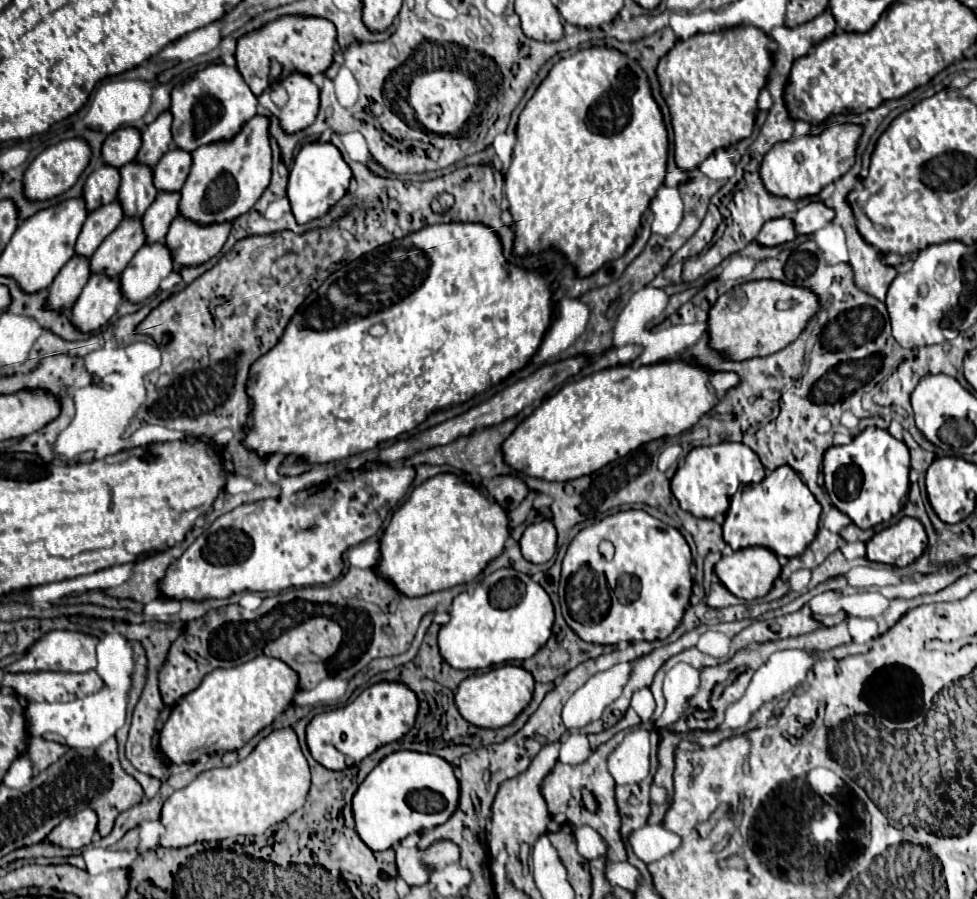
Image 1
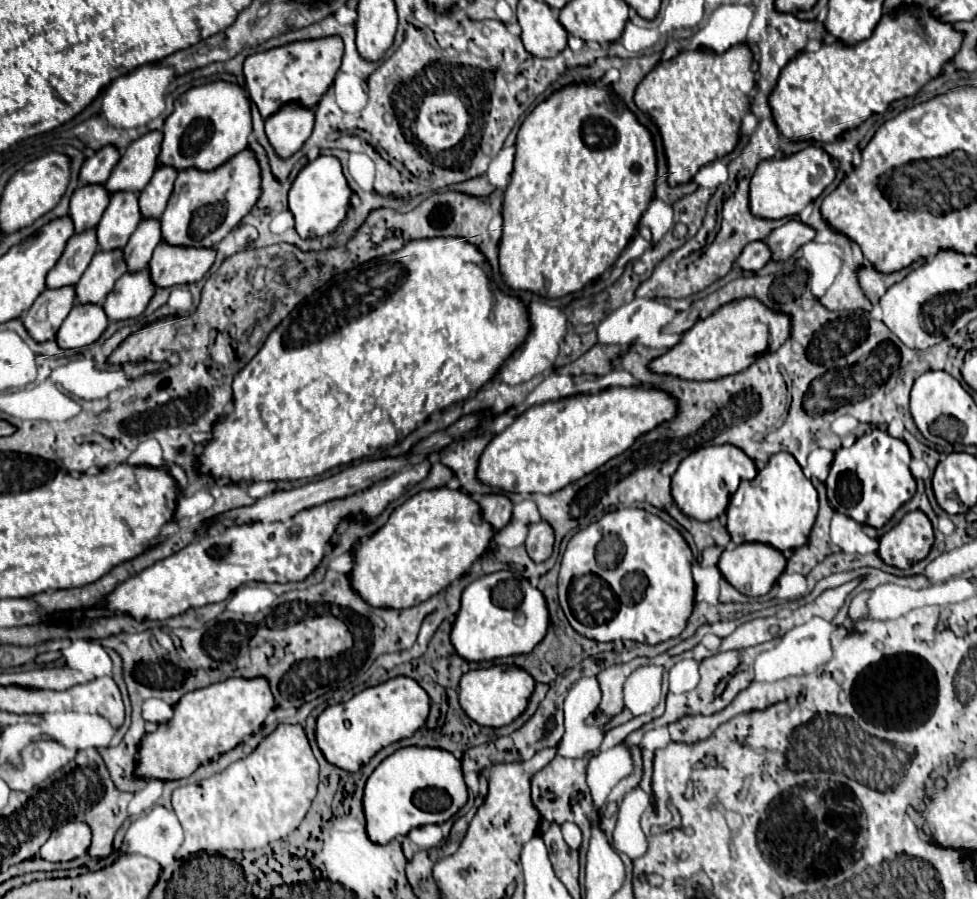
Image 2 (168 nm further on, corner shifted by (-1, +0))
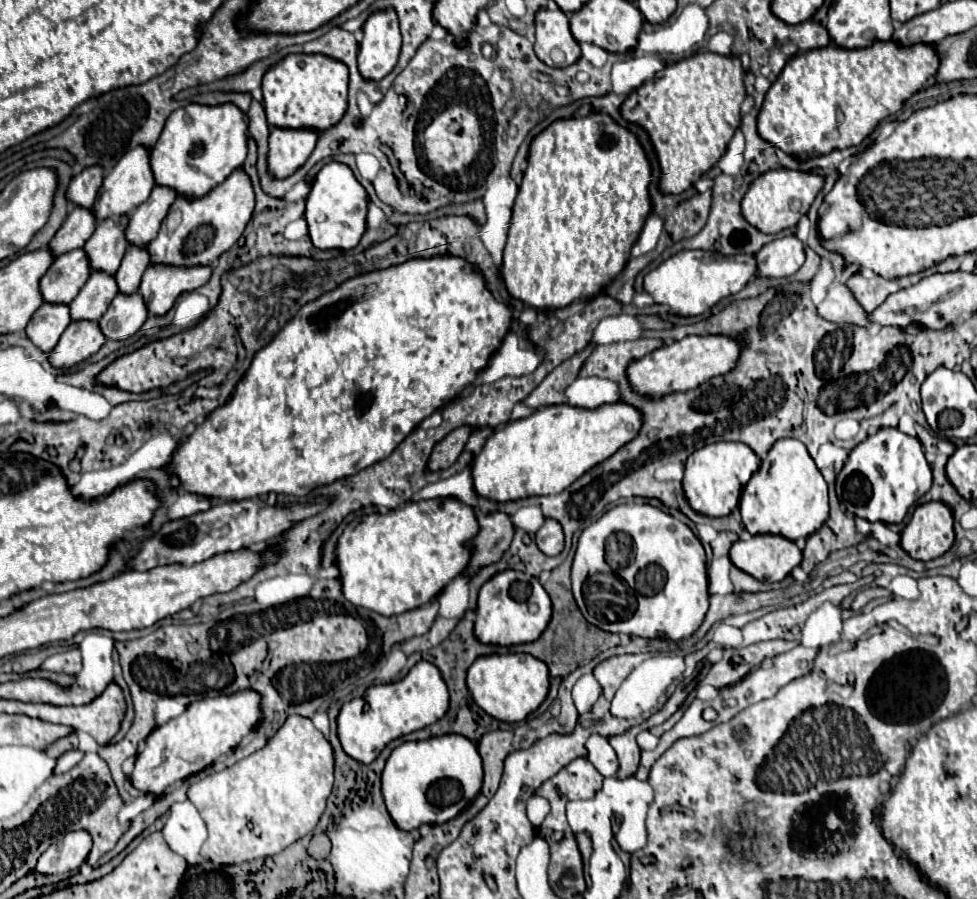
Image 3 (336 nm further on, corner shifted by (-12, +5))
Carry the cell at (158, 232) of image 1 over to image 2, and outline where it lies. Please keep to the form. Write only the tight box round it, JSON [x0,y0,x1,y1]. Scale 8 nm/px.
[123,218,161,272]

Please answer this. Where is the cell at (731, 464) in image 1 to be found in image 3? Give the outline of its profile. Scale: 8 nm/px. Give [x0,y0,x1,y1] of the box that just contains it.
[682,441,762,517]

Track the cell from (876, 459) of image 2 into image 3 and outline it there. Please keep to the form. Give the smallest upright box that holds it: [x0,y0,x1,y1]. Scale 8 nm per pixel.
[836,429,932,523]

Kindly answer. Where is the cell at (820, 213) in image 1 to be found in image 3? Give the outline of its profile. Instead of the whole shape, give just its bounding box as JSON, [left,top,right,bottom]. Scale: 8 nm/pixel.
[756,235,804,277]

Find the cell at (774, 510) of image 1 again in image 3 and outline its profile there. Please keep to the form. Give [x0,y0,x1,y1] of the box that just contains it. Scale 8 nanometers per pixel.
[738,439,828,541]

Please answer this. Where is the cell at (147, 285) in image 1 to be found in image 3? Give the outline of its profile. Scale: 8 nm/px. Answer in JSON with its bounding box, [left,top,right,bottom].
[100,291,148,339]

